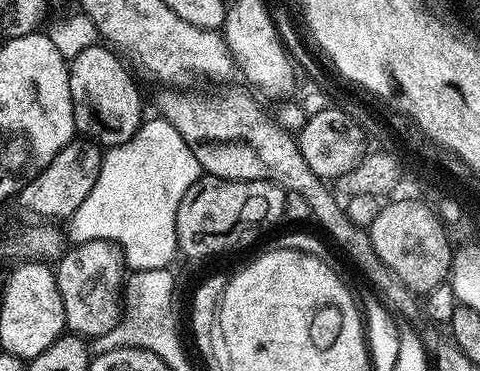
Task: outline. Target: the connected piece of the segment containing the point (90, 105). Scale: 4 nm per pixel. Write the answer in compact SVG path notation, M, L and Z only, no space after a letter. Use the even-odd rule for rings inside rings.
M94 45L77 53L70 60L68 77L76 132L108 149L129 142L143 123L145 113L143 99L126 65L110 51L110 46L103 46Z

